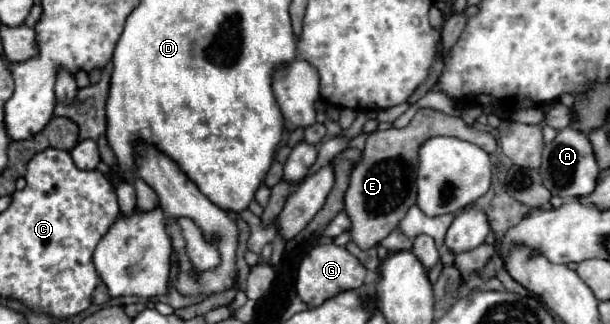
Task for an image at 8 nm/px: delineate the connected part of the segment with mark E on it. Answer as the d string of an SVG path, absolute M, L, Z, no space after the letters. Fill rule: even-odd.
M419 109L413 121L403 129L391 127L387 131L371 133L363 149L363 157L351 173L349 189L345 193L345 211L351 217L351 235L353 243L359 249L371 249L379 245L379 241L383 241L393 229L397 229L399 219L403 219L403 215L407 215L407 211L415 205L417 197L415 171L417 171L419 147L427 139L437 135L449 135L475 143L477 147L483 147L483 151L487 153L493 153L497 147L495 137L489 131L471 129L463 123L461 117L445 115L435 109Z

